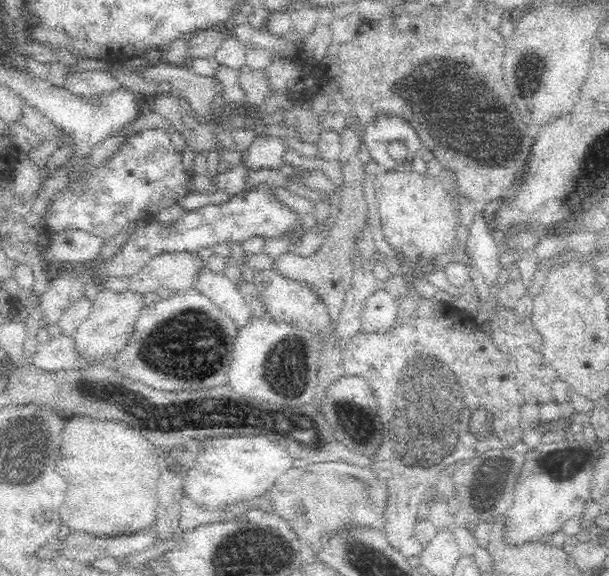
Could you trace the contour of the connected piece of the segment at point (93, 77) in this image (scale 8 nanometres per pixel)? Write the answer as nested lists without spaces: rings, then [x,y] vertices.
[[[68,70],[60,84],[67,91],[76,96],[90,96],[92,94],[102,94],[108,90],[116,90],[122,87],[114,77],[104,70]]]

